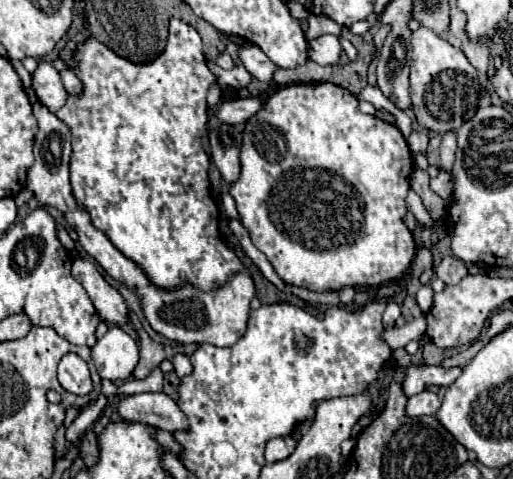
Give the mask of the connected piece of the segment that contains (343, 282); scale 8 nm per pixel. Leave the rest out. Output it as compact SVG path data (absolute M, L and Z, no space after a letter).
M319 83L319 85L287 85L281 87L277 93L273 93L265 107L253 115L243 131L243 147L241 147L241 177L231 185L229 193L237 203L237 211L241 215L243 227L249 231L253 245L267 255L269 263L277 271L277 275L287 285L305 287L311 291L341 291L345 287L371 287L379 289L383 285L395 283L393 279L405 277L405 273L411 267L411 261L415 257L415 241L411 237L411 231L405 227L403 217L407 213L405 207L405 195L409 191L409 179L413 173L413 161L411 151L407 147L407 141L403 139L401 131L381 121L373 115L363 115L359 111L357 99L345 91L343 87L337 87L333 83Z

